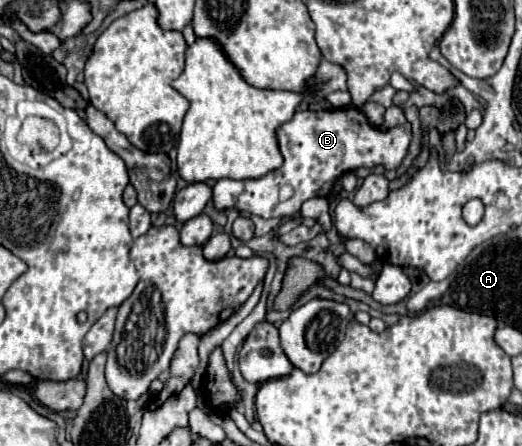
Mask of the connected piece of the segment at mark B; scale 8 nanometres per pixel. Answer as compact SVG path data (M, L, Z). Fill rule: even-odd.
M345 107L333 111L297 111L293 119L275 131L275 137L283 155L283 165L261 179L219 179L213 187L213 203L217 209L237 209L265 219L295 217L307 199L329 197L343 173L377 165L397 169L409 151L413 131L411 123L383 131L373 127L361 109ZM283 187L291 187L291 197L281 199Z

